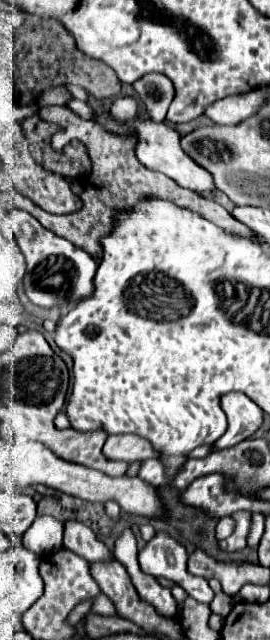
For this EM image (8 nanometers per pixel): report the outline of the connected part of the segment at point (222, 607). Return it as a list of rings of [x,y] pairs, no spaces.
[[[210,580],[210,588],[214,590],[214,600],[210,602],[210,610],[212,610],[214,614],[226,616],[226,614],[232,610],[234,600],[222,592],[222,588],[220,588],[220,582],[218,582],[218,580]]]

